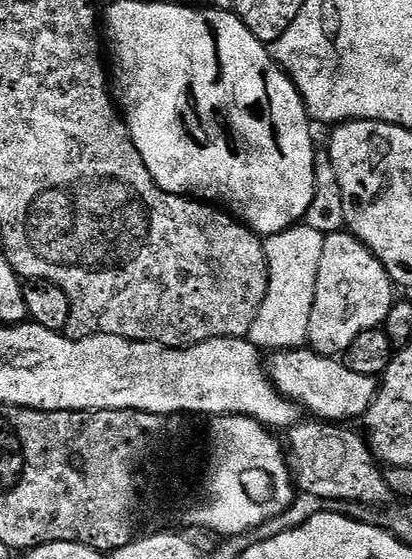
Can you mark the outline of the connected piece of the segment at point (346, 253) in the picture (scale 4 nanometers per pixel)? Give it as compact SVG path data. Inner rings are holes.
M344 229L325 234L314 305L310 309L307 346L318 355L343 356L358 333L373 330L375 319L377 324L384 324L394 302L392 291L391 277L366 244ZM372 303L376 303L376 307Z

